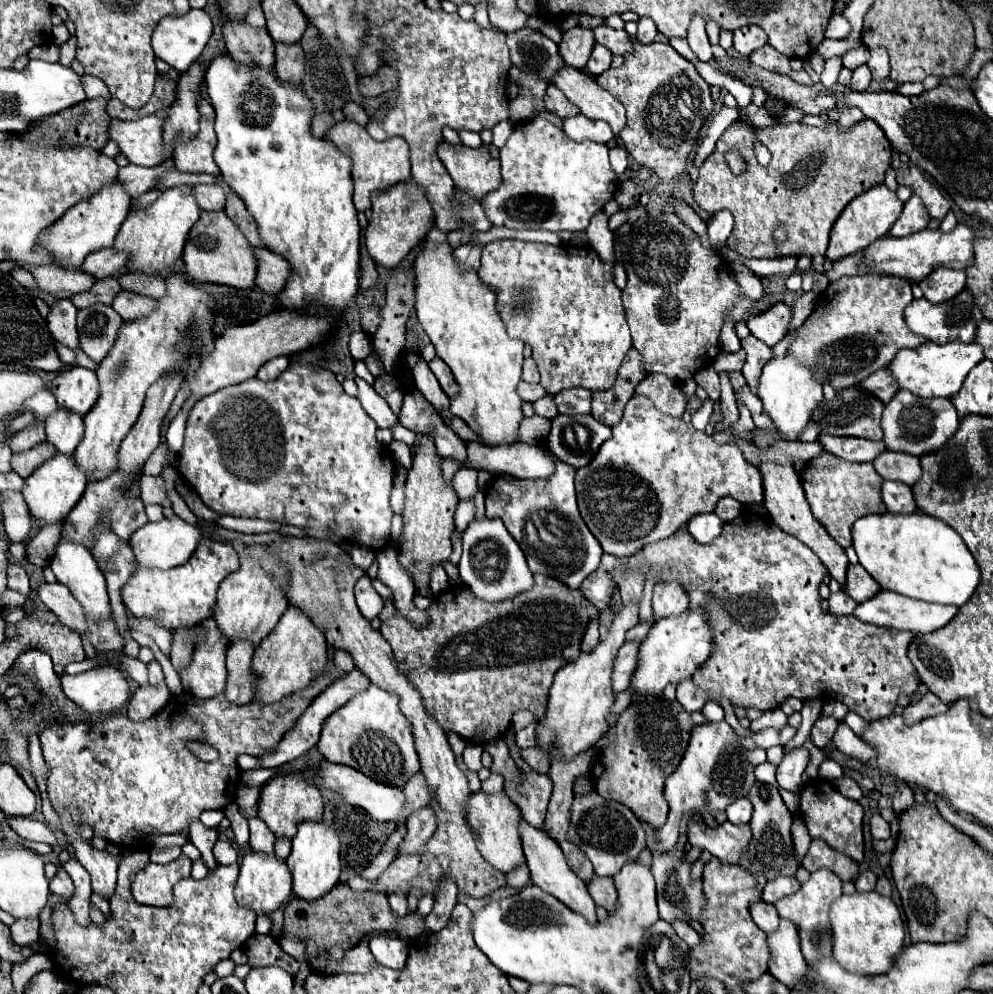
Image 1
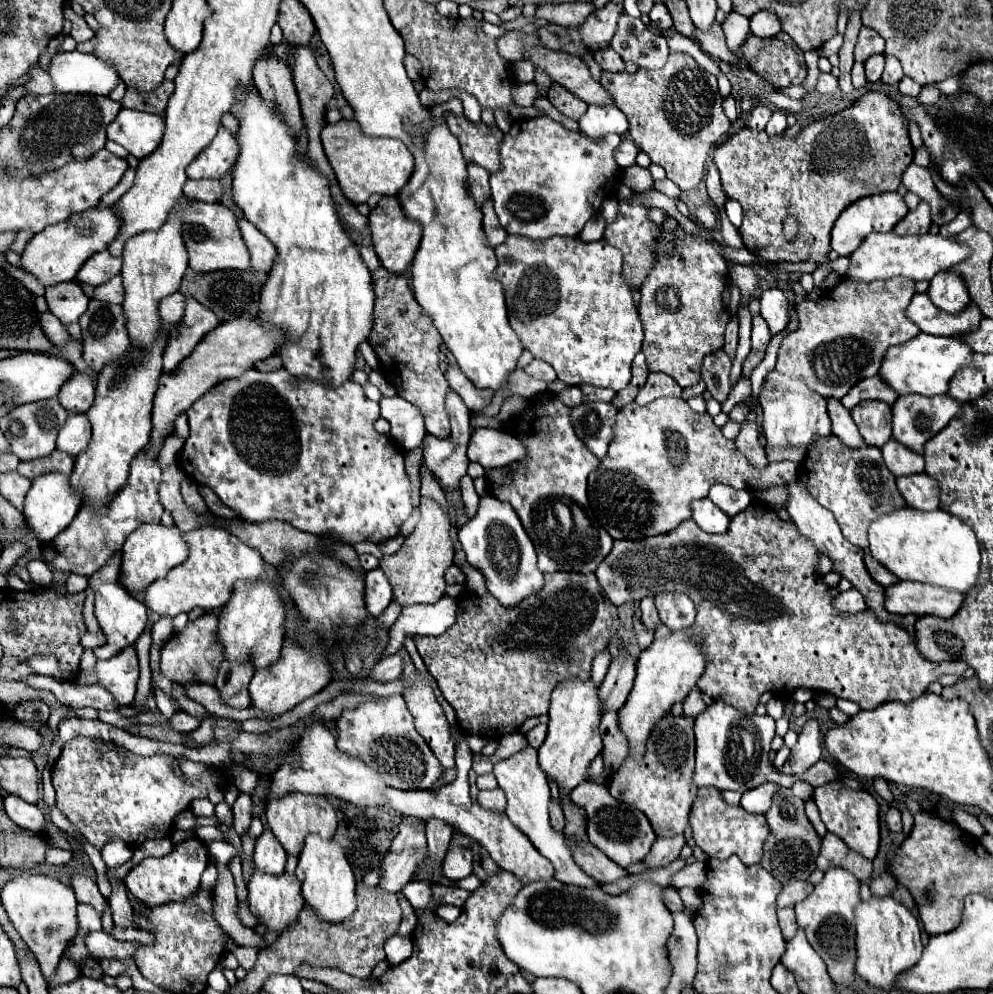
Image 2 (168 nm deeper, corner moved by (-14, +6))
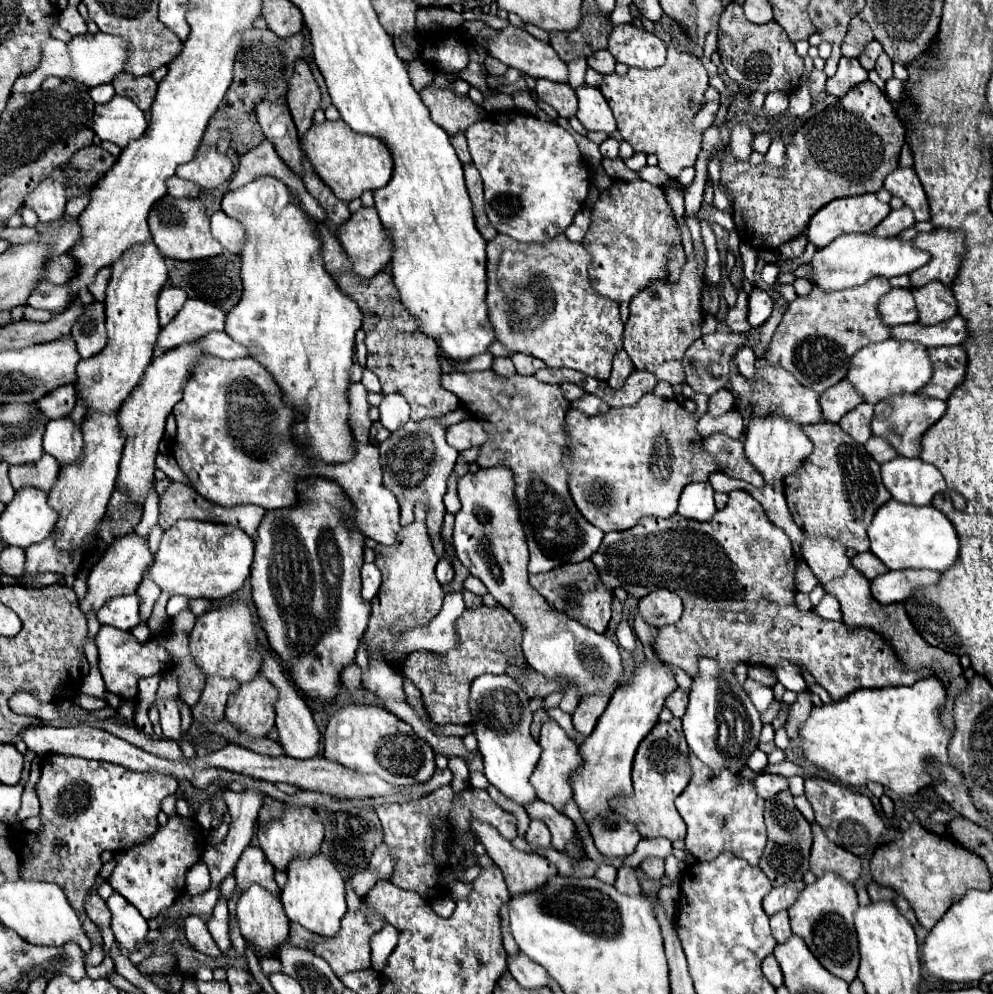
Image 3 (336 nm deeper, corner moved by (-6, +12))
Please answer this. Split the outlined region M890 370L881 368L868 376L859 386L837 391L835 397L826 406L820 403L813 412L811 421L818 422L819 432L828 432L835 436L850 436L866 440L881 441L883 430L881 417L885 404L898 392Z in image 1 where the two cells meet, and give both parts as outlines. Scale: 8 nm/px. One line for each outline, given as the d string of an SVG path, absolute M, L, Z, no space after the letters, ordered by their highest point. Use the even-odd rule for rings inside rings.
M888 367L881 368L881 370L877 370L868 376L863 382L860 382L859 387L865 392L870 392L870 395L876 396L884 405L892 400L899 389L896 387Z
M859 386L837 391L835 397L826 406L820 403L813 412L811 421L818 422L819 432L828 432L835 436L850 436L866 440L881 441L883 430L881 417L885 405L870 392L865 392Z

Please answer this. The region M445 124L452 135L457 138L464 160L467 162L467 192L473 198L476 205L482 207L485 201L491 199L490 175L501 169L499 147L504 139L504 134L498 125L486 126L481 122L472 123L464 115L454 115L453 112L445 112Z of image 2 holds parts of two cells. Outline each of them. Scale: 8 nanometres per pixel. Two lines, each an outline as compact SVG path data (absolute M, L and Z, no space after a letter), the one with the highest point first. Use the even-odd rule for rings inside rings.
M445 112L445 124L457 138L467 164L477 164L488 173L495 174L501 169L499 147L504 134L498 125L486 126L481 122L472 123L464 115Z
M467 164L467 192L479 207L491 199L490 175L477 164Z

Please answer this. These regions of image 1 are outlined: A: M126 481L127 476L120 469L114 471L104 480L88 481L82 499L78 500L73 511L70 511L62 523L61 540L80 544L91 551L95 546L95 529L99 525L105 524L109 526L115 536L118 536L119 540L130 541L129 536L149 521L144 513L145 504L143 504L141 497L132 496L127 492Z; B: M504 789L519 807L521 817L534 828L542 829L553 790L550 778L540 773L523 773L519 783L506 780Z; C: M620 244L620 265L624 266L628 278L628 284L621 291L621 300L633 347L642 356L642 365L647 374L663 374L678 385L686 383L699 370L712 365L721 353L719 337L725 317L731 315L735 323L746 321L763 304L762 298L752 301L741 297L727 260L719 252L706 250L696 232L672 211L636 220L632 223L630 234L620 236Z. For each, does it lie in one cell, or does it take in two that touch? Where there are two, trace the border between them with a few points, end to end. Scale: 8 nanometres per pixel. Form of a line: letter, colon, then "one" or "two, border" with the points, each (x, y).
A: one
B: one
C: one

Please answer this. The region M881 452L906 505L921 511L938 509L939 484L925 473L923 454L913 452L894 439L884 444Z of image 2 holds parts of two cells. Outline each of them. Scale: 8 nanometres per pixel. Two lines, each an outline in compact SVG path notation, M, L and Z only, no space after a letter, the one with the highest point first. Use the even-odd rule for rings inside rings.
M890 439L881 449L884 463L895 478L912 476L925 472L925 458L923 454L913 452L904 444Z
M925 472L895 478L900 495L909 508L934 511L939 507L939 484Z

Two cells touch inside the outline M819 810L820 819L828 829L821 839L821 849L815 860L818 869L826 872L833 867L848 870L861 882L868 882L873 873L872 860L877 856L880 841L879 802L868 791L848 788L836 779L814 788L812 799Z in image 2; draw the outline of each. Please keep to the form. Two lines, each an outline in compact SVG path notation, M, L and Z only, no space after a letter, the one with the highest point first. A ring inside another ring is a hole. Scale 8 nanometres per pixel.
M836 779L814 788L814 796L811 800L815 802L820 819L828 829L828 833L839 836L853 852L857 852L867 860L874 860L880 841L879 802L876 797L864 789L848 788Z
M827 833L821 839L821 849L815 860L818 869L826 872L833 867L848 870L861 882L868 882L873 873L872 861L853 852L836 834Z

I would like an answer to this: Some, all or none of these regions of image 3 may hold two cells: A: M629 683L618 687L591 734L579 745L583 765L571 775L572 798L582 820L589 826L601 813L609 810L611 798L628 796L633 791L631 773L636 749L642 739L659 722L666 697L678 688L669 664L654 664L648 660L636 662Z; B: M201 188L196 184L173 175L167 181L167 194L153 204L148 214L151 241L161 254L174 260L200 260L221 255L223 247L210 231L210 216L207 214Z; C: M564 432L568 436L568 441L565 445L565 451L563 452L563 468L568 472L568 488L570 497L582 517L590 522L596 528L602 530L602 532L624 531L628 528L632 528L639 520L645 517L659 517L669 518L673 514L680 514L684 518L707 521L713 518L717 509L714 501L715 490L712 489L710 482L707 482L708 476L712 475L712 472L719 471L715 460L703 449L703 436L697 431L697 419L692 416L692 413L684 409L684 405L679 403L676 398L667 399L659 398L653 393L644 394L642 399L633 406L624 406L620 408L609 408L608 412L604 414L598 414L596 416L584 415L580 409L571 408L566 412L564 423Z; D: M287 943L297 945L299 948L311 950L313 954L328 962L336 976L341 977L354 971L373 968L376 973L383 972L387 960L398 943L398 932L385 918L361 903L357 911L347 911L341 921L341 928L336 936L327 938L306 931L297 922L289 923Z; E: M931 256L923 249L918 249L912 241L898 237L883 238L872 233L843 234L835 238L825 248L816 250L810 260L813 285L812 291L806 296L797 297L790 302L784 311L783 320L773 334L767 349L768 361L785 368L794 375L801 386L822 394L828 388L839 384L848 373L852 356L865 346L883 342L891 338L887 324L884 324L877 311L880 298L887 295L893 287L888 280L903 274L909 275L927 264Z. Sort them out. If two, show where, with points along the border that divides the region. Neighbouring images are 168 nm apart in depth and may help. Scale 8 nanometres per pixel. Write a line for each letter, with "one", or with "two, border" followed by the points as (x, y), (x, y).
A: one
B: two, border (167, 194), (169, 193), (175, 198), (200, 198)
C: two, border (706, 482), (693, 481), (682, 489), (678, 497), (677, 512)
D: two, border (386, 924), (369, 938), (371, 967)
E: two, border (889, 278), (878, 275), (859, 285), (835, 291), (825, 291), (819, 287), (813, 287)

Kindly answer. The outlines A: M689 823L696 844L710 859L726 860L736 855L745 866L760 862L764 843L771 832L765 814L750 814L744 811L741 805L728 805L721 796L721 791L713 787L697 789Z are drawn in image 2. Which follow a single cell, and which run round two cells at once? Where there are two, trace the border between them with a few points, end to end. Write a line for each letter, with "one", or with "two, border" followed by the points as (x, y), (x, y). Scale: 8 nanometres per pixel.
A: one

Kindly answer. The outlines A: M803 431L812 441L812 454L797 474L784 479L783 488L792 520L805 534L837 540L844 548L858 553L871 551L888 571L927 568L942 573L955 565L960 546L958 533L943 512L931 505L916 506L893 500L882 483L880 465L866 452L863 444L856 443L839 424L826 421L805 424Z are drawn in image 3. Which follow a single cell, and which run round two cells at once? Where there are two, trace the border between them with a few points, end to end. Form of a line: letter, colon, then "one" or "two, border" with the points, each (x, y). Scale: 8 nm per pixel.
A: two, border (891, 499), (888, 499), (873, 514), (873, 518), (868, 524), (866, 534), (869, 550)

